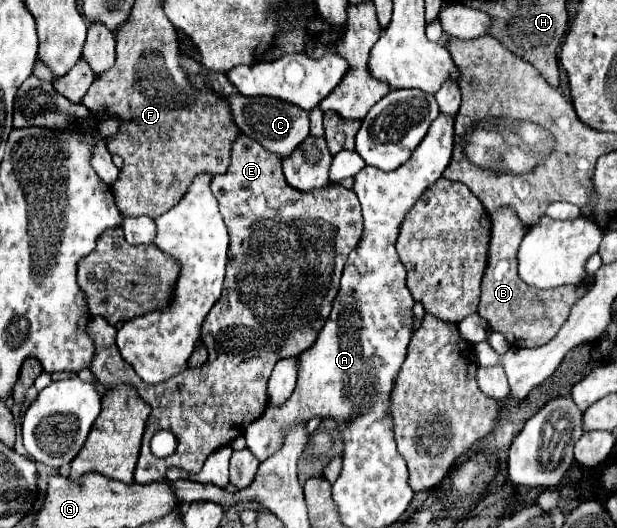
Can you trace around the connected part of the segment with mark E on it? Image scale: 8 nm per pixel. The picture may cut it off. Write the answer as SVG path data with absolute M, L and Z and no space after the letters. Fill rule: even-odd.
M239 135L239 139L235 141L233 145L233 151L231 151L231 165L229 165L229 171L225 175L217 175L213 181L211 181L211 191L213 195L217 197L219 201L219 211L223 215L223 221L227 225L227 231L229 231L229 237L231 237L231 243L229 243L229 261L227 261L227 277L225 277L225 287L223 287L223 295L221 299L213 305L213 309L209 311L209 315L205 317L203 321L203 327L201 327L201 341L203 345L207 347L209 351L209 359L197 367L197 369L185 369L183 373L179 373L179 377L171 377L167 379L165 383L159 383L159 385L147 385L145 381L141 381L141 377L131 369L131 365L127 365L127 361L123 361L117 345L115 345L115 335L117 335L117 329L111 327L103 317L91 317L89 325L87 325L87 333L89 337L93 339L95 343L95 355L93 355L93 361L91 361L91 373L95 377L99 377L101 385L105 387L117 387L117 385L131 385L135 387L135 391L139 393L139 397L149 403L151 407L151 415L147 419L147 427L145 427L145 435L143 435L143 447L141 447L141 455L139 455L139 463L137 463L137 469L135 469L135 481L137 483L151 483L151 481L163 481L165 479L165 473L167 469L173 469L173 467L179 467L191 475L199 473L205 459L217 451L219 447L223 445L229 445L231 441L235 441L237 437L241 437L247 429L247 425L251 425L253 421L257 421L261 415L263 415L263 409L267 409L267 381L271 377L271 371L275 367L275 363L279 359L285 359L285 357L297 357L301 355L305 349L309 349L313 343L315 343L315 337L317 333L321 331L321 327L325 325L329 313L331 313L331 307L333 307L333 301L335 301L335 295L337 295L337 289L339 289L339 279L341 279L341 273L343 273L343 265L349 257L349 253L355 249L355 245L359 243L361 239L361 233L363 233L363 217L361 217L361 207L359 207L359 201L355 197L355 193L351 189L345 189L343 185L327 185L323 189L315 189L311 193L303 193L299 189L293 189L287 185L285 177L283 177L283 169L281 169L281 159L275 157L273 153L269 153L267 149L263 149L257 141L253 141L251 137L247 135ZM261 219L275 219L275 223L257 223ZM157 431L171 431L177 435L179 439L179 447L177 451L167 457L167 459L159 459L155 457L151 451L149 451L149 441L151 437L157 433Z

